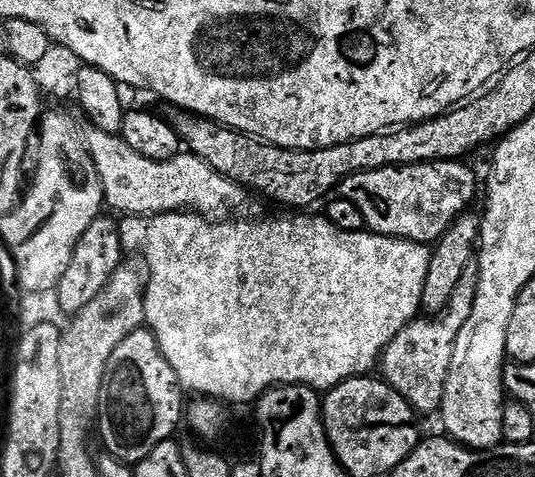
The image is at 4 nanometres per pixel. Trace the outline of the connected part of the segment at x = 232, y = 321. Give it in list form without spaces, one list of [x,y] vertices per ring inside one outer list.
[[[165,211],[161,215],[131,215],[120,220],[122,252],[134,251],[145,258],[145,327],[152,331],[163,357],[167,357],[171,369],[175,369],[175,377],[186,392],[194,391],[194,396],[206,399],[220,399],[226,405],[256,404],[265,392],[275,387],[312,387],[318,393],[328,393],[348,379],[368,376],[372,372],[369,370],[378,366],[392,339],[418,317],[423,281],[427,281],[427,269],[431,265],[431,251],[426,244],[396,239],[394,235],[378,235],[368,229],[344,231],[324,214],[309,214],[313,213],[293,213],[290,219],[214,221],[192,211]]]

